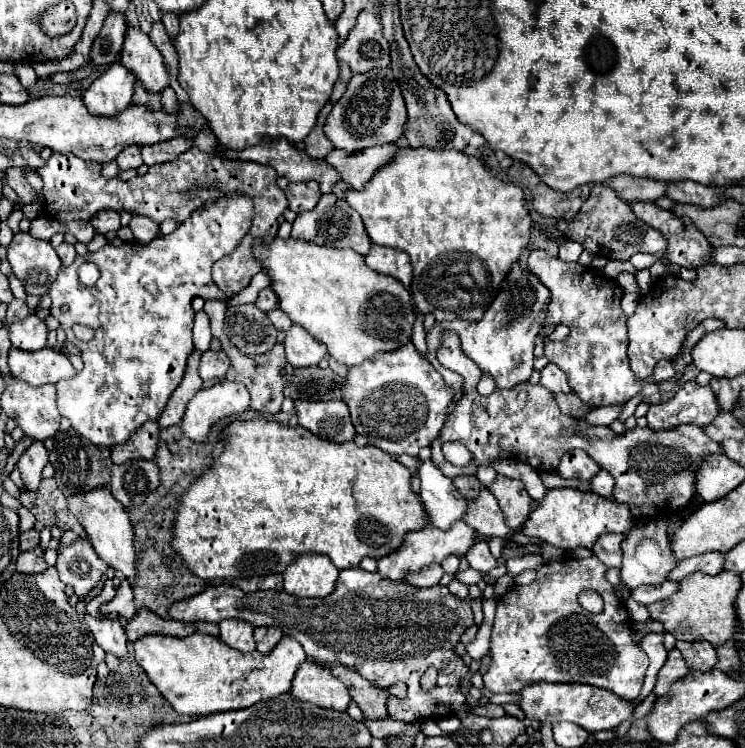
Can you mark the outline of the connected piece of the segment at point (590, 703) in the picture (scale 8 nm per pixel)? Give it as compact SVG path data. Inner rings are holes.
M531 682L519 692L519 708L525 712L527 720L537 722L573 722L587 732L601 732L617 728L623 720L633 714L631 702L621 702L621 698L613 698L609 690L601 690L589 684L549 684L549 682Z

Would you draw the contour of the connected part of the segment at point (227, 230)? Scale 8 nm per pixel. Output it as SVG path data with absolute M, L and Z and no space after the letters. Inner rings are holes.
M243 194L225 196L195 210L189 220L175 228L173 234L155 238L147 246L139 246L137 242L125 242L121 246L105 244L101 250L77 256L71 266L61 268L55 282L49 286L49 296L53 300L51 316L61 322L67 340L81 350L85 368L77 372L75 378L57 384L57 406L61 416L71 420L71 426L81 437L89 438L97 446L111 448L117 442L125 442L143 422L159 418L169 396L179 386L187 368L187 358L193 352L191 328L195 312L191 308L191 300L195 296L205 300L225 296L211 278L211 266L239 246L241 238L251 228L251 220L253 202L249 202L249 198ZM83 262L93 262L101 270L101 278L93 286L83 286L79 282L77 270ZM57 304L65 304L67 310L63 312ZM75 324L93 328L95 338L91 342L77 340L73 336Z

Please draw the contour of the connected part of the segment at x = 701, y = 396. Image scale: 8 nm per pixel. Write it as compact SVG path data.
M685 382L669 402L649 408L647 426L653 430L671 430L681 424L695 424L705 428L715 420L717 414L719 406L709 386Z

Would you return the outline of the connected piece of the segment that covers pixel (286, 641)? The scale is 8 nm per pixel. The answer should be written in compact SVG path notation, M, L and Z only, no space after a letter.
M191 634L189 638L169 638L169 636L145 636L139 638L135 644L135 660L145 670L149 680L155 684L155 688L167 698L167 702L173 706L177 714L211 714L211 712L231 712L231 710L243 710L249 708L261 700L271 700L275 696L281 696L289 692L291 680L297 672L297 666L305 660L305 652L301 644L289 636L283 636L281 642L273 648L269 654L261 652L249 652L243 654L239 650L229 648L219 638L207 634Z

